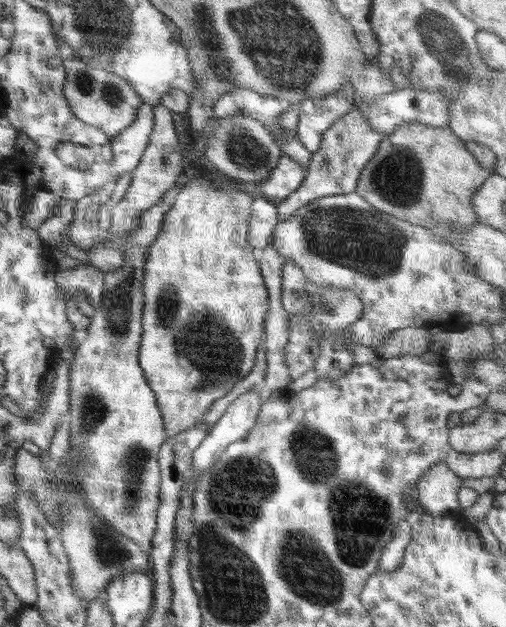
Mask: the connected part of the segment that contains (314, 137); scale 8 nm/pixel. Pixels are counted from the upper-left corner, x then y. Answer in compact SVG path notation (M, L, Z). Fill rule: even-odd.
M350 84L324 97L311 97L299 104L297 137L308 151L316 151L323 133L353 107L356 93Z

